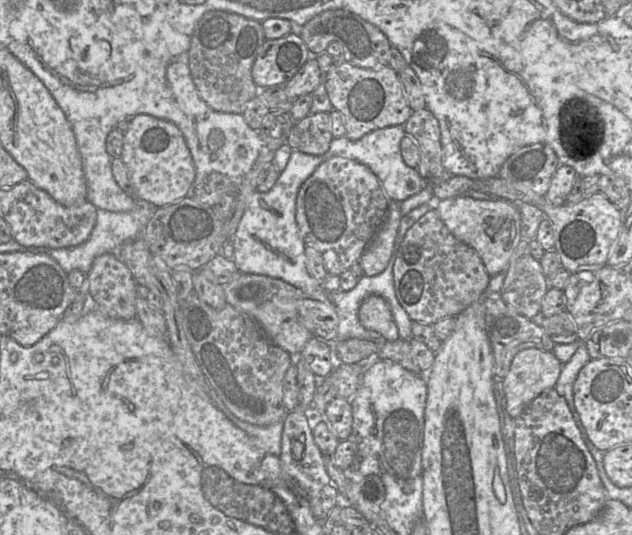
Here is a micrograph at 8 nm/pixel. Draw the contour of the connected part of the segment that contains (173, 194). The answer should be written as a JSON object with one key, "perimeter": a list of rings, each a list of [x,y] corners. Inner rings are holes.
{"perimeter":[[[147,114],[134,116],[129,129],[124,134],[123,150],[120,157],[128,170],[134,198],[138,201],[144,201],[153,207],[161,208],[189,196],[193,190],[196,176],[193,159],[182,132],[170,121]]]}

